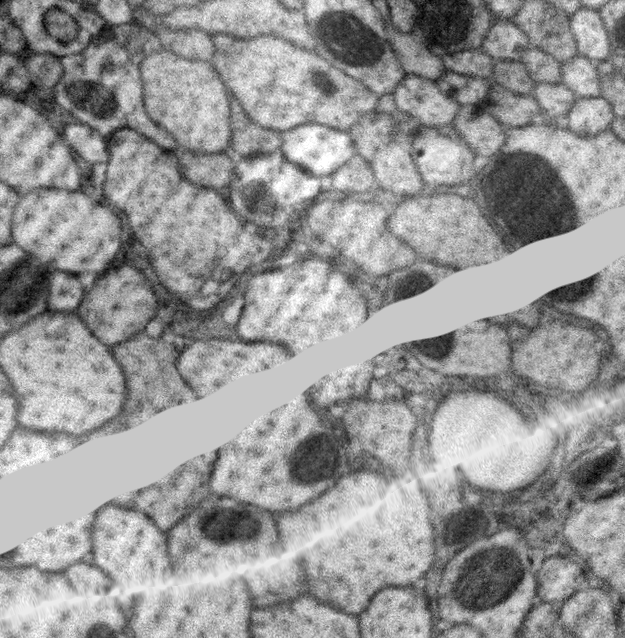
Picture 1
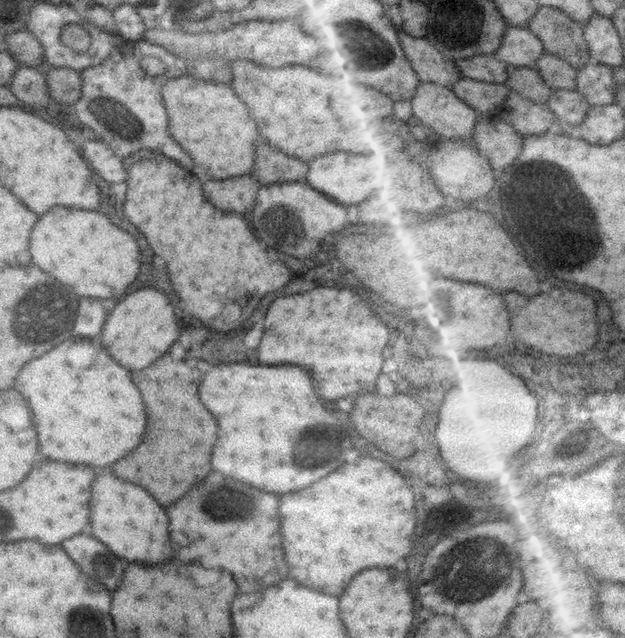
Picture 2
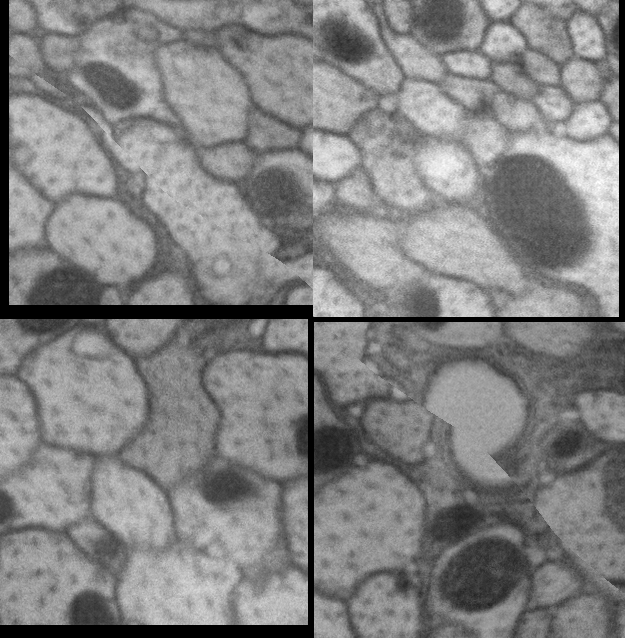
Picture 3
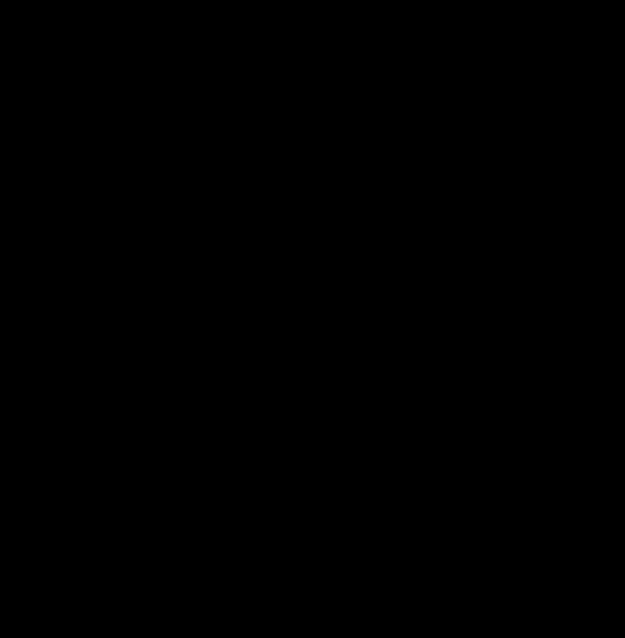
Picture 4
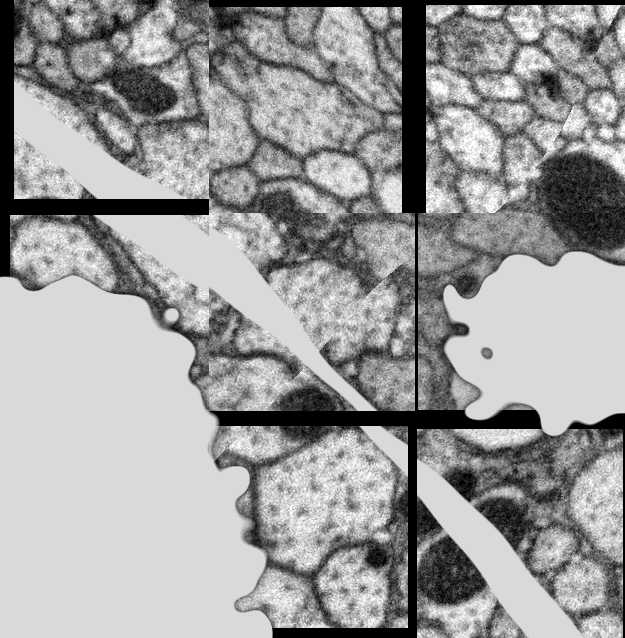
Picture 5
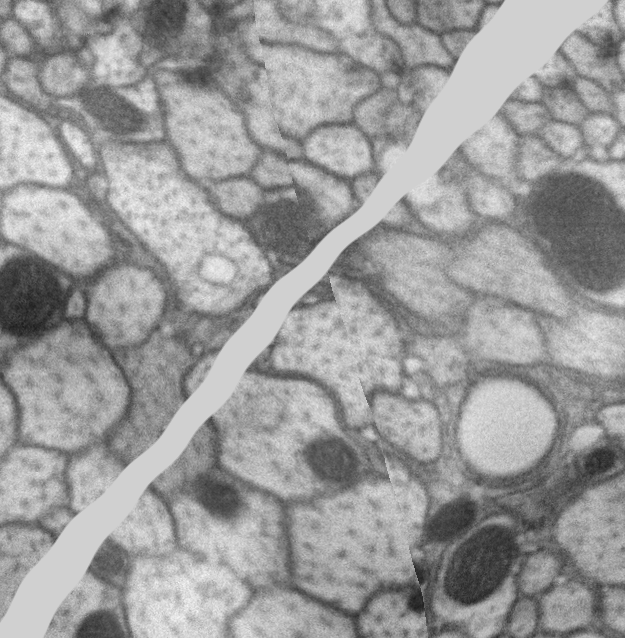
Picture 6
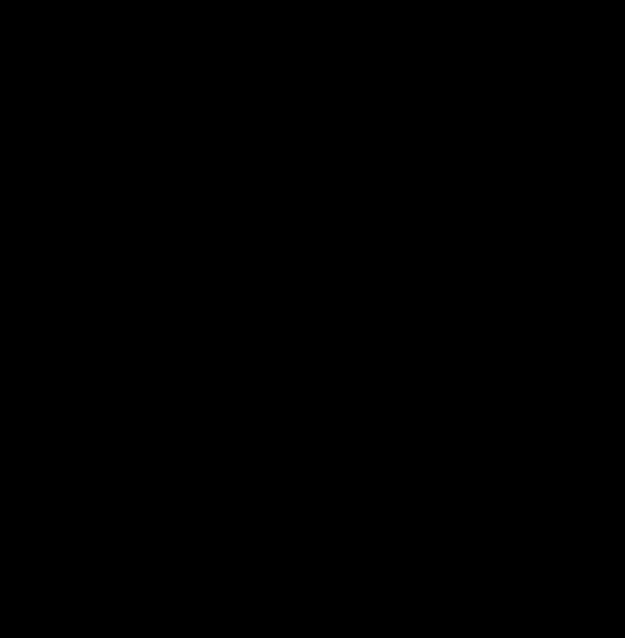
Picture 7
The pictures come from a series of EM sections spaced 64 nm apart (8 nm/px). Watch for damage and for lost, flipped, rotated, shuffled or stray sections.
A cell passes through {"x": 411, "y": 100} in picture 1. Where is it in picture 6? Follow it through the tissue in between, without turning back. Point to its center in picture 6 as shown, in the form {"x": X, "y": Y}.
{"x": 489, "y": 142}

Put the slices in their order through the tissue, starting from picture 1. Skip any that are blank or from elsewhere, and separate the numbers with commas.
1, 2, 3, 5, 6

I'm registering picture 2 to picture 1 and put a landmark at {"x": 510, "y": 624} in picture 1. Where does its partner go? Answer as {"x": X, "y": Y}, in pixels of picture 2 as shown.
{"x": 497, "y": 619}

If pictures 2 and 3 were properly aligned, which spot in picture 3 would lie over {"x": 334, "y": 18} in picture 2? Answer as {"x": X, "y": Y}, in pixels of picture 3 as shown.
{"x": 321, "y": 11}

